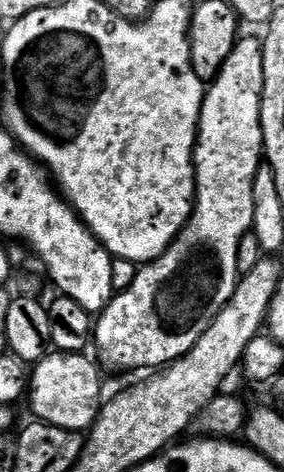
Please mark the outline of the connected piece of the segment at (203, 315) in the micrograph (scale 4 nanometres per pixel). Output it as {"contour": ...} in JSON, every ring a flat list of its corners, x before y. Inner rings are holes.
{"contour":[[238,39,231,50,230,56,222,64,222,68,217,72,217,76,205,89,205,95,201,98,201,110,197,118,197,142,193,145,193,170,195,173,195,199,193,201,193,211,189,214,189,219,185,225,181,227,181,231,174,236,169,247,159,256,152,257,148,264,142,264,137,269,137,277,135,282,131,282,131,286,127,286,127,290,116,293,108,306,96,317,95,320,95,348,101,351,101,356,113,368,118,368,121,372,133,372,136,368,153,368,149,370,160,370,177,360,180,356,186,356,188,352,195,346,195,342,199,342,202,334,209,329,211,322,223,310,223,306,231,298,231,294,235,294,239,273,237,270,237,251,239,250,239,242,253,227,253,215,255,214,255,178,257,172,263,166,263,149,265,139,263,138,263,130,261,129,261,95,263,94,263,86,265,85,265,71,263,70,263,62,265,61,265,50,260,39,245,40]]}

